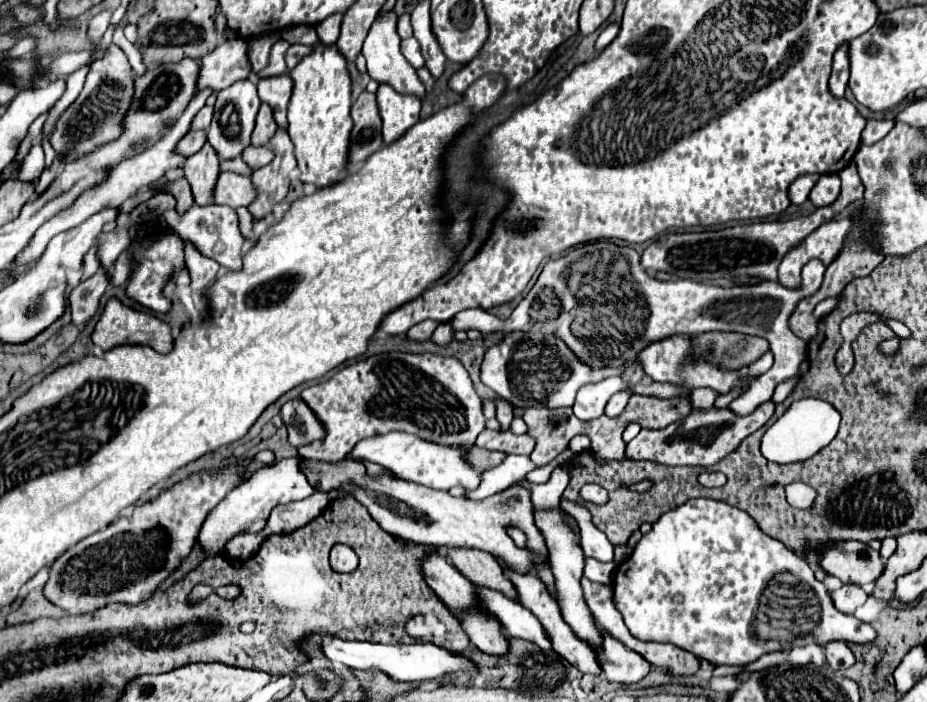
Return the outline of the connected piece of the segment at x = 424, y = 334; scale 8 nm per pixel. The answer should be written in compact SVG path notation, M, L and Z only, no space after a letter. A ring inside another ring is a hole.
M427 319L427 321L423 321L423 323L417 323L417 325L413 325L413 327L407 331L407 335L409 335L411 339L423 341L423 339L429 339L429 337L431 337L431 333L435 331L435 327L437 327L437 325L439 325L437 321L433 321L433 319Z

